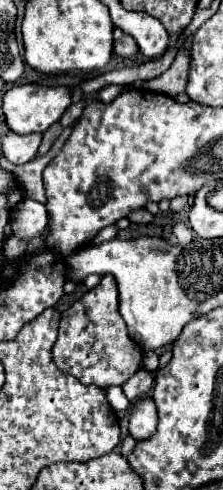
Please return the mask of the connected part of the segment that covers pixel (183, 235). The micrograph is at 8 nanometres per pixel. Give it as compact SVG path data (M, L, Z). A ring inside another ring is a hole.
M177 223L177 225L173 227L173 235L177 237L179 245L187 245L187 243L193 241L193 231L191 231L185 223Z

